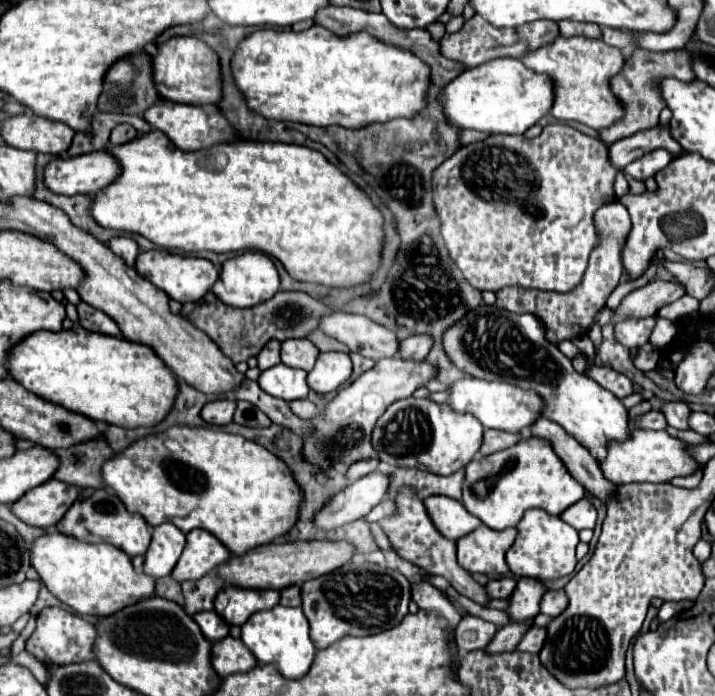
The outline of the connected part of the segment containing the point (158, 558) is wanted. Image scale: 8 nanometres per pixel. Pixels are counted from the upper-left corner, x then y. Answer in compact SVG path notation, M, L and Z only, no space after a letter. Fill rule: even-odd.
M162 523L152 531L152 543L144 557L144 573L152 577L166 577L178 563L186 545L184 533L174 523Z

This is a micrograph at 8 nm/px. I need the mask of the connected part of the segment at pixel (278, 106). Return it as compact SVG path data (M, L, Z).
M314 23L306 31L278 31L260 29L246 37L232 59L234 81L244 93L248 107L266 119L306 123L314 127L340 125L346 129L362 129L370 123L386 123L398 117L414 117L426 107L426 93L430 87L430 67L414 53L388 45L374 35L350 33L336 35L326 27Z

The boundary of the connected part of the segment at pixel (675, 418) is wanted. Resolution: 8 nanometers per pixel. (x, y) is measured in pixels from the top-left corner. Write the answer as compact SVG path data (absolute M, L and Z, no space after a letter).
M664 403L662 413L666 415L666 421L670 427L684 431L690 429L688 427L688 417L690 417L690 409L686 403Z

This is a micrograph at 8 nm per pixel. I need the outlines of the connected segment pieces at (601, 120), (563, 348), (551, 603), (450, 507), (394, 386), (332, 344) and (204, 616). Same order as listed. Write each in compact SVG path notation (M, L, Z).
M558 37L556 43L530 51L524 55L522 63L536 71L546 73L554 81L554 105L552 115L560 121L578 121L596 131L614 125L624 115L624 105L610 89L610 79L622 71L626 57L620 49L606 45L604 41L586 37Z
M570 340L563 341L558 344L560 351L566 355L569 359L573 359L578 355L584 355L587 358L587 367L592 364L591 360L586 356L584 352L579 350Z
M564 589L560 591L548 591L542 599L542 605L540 605L540 611L544 615L550 615L550 617L558 617L568 605L568 597L564 593Z
M428 497L422 501L426 505L426 513L430 513L432 525L446 537L446 539L460 539L480 527L480 519L466 511L460 501L450 497Z
M414 335L400 343L400 357L404 359L416 359L416 361L404 361L400 357L390 357L378 361L370 371L360 375L354 383L340 389L338 395L324 407L324 415L318 419L312 419L316 425L316 431L304 439L304 459L328 469L330 465L336 465L340 461L340 467L350 467L352 463L374 457L376 451L372 449L370 435L374 429L374 423L378 417L386 411L388 405L392 405L398 399L410 397L416 389L424 387L428 381L436 377L436 367L426 359L434 345L434 339L430 335Z
M314 331L308 339L310 339L320 351L344 351L344 353L350 353L350 349L346 349L346 345L342 345L340 341L328 337L328 335L322 333L322 331Z
M198 611L192 615L194 621L200 625L204 637L208 641L220 641L222 637L228 637L228 629L230 625L226 621L222 621L222 617L218 617L216 611Z

